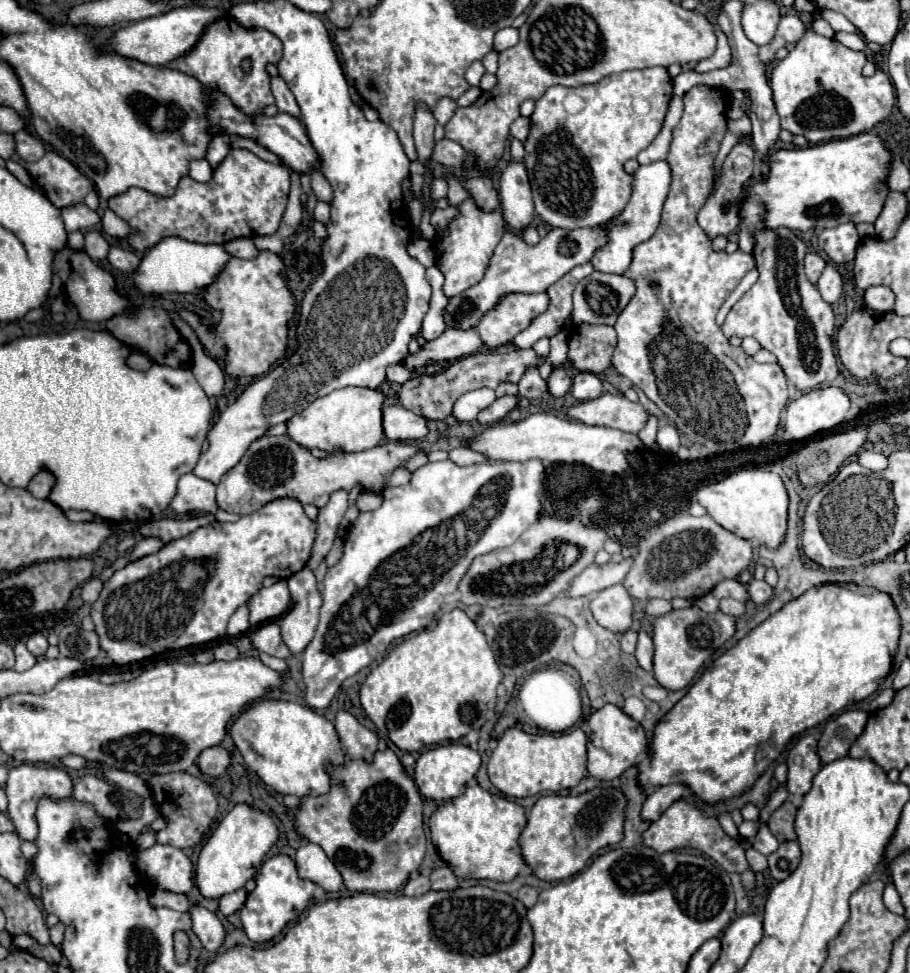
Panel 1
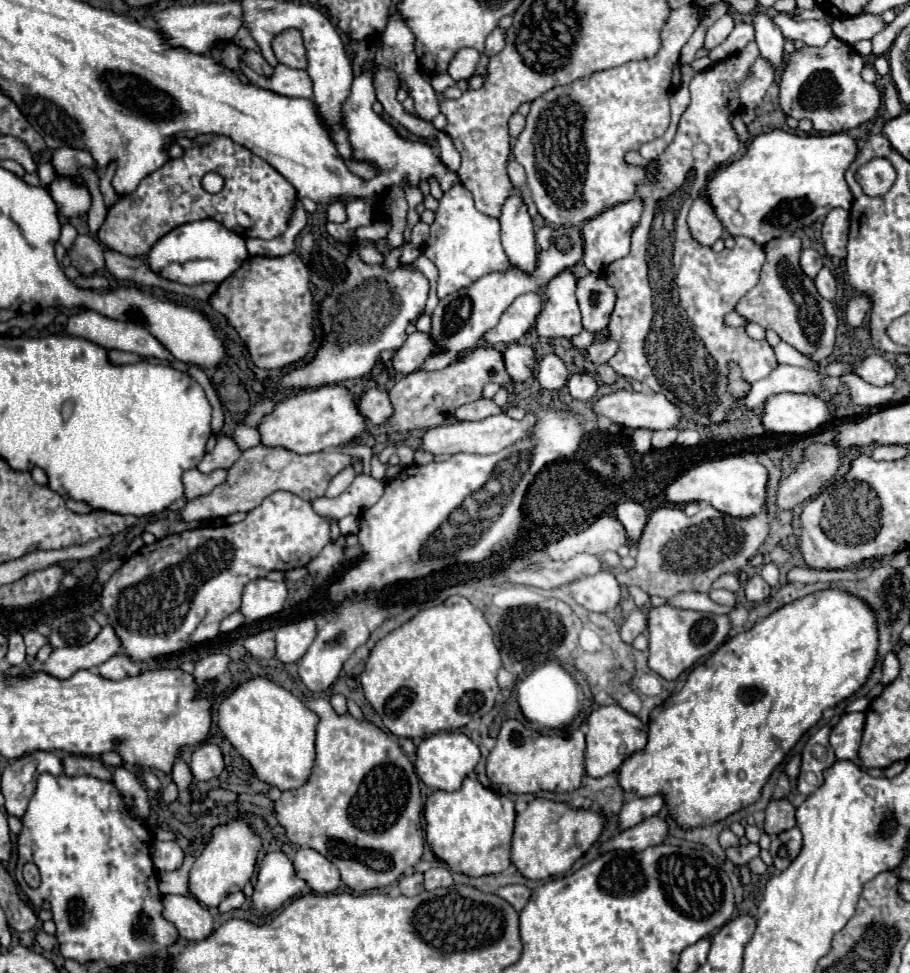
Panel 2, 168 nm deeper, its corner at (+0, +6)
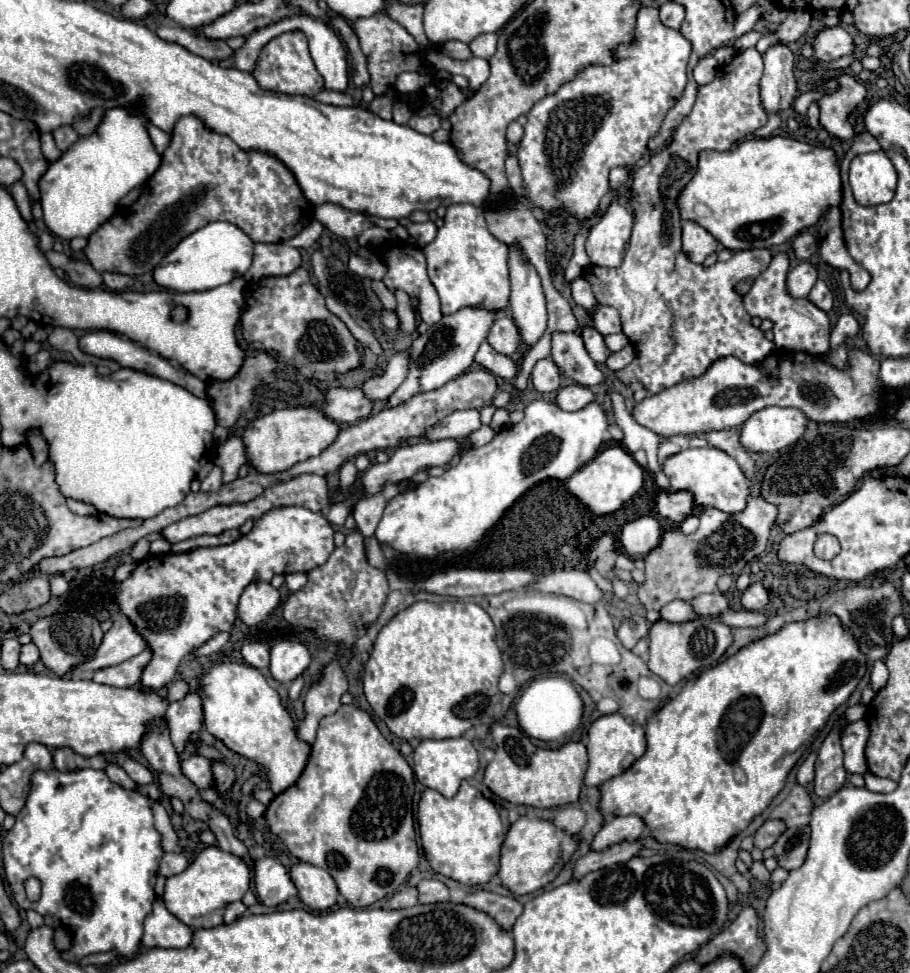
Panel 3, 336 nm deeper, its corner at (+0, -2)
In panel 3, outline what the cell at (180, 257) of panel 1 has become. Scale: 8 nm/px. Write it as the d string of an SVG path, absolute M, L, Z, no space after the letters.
M212 222L180 240L180 244L168 256L164 256L164 260L154 268L154 282L176 292L212 290L242 278L252 264L252 252L254 242L248 240L240 228L228 222Z

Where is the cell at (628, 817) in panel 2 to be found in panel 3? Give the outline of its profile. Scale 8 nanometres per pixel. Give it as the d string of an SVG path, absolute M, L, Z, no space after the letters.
M636 814L614 816L596 834L596 840L592 842L592 850L604 850L604 848L618 844L618 842L624 842L624 840L638 840L642 836L644 828L646 828L644 820Z

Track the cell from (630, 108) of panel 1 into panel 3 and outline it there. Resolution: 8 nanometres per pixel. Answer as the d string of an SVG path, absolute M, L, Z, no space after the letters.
M644 6L638 12L636 40L616 50L618 62L610 66L588 66L572 82L560 86L556 94L536 102L528 112L524 138L518 144L516 158L522 168L528 200L532 208L542 212L566 212L580 222L598 212L600 200L610 190L610 170L616 166L634 166L648 154L648 140L654 138L662 126L666 112L676 104L686 86L686 64L690 56L690 42L680 30L668 28L658 18L658 8Z

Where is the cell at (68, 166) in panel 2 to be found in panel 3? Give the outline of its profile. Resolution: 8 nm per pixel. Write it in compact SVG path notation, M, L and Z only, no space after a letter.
M64 126L64 128L58 128L54 132L54 140L56 140L56 146L66 152L72 144L76 144L80 140L80 134L72 128L72 126Z

